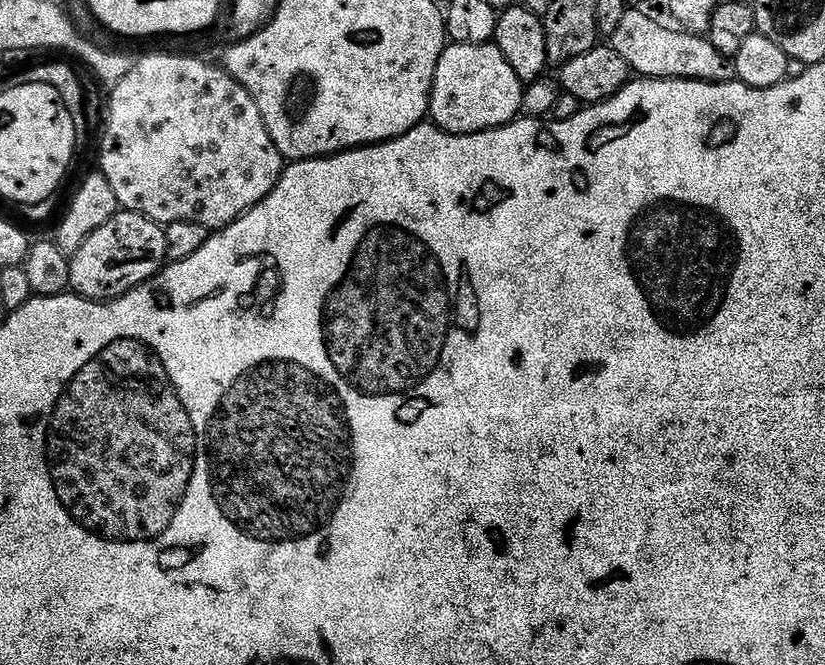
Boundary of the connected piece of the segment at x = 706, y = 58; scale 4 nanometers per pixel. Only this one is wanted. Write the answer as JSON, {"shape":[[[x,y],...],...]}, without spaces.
{"shape":[[[629,7],[615,29],[614,47],[637,73],[648,78],[694,78],[712,74],[708,72],[716,72],[726,63],[725,57],[708,38],[695,36],[692,33],[695,31],[668,24],[647,16],[640,8]]]}

